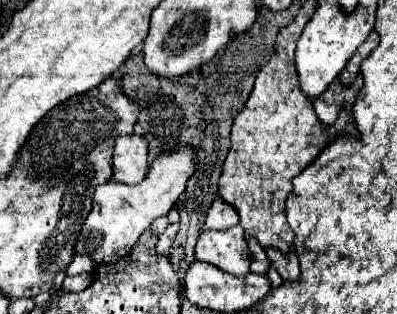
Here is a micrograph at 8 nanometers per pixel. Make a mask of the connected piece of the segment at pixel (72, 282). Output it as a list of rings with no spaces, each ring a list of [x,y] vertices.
[[[80,273],[74,277],[64,277],[62,281],[62,291],[84,291],[92,283],[90,273]]]

